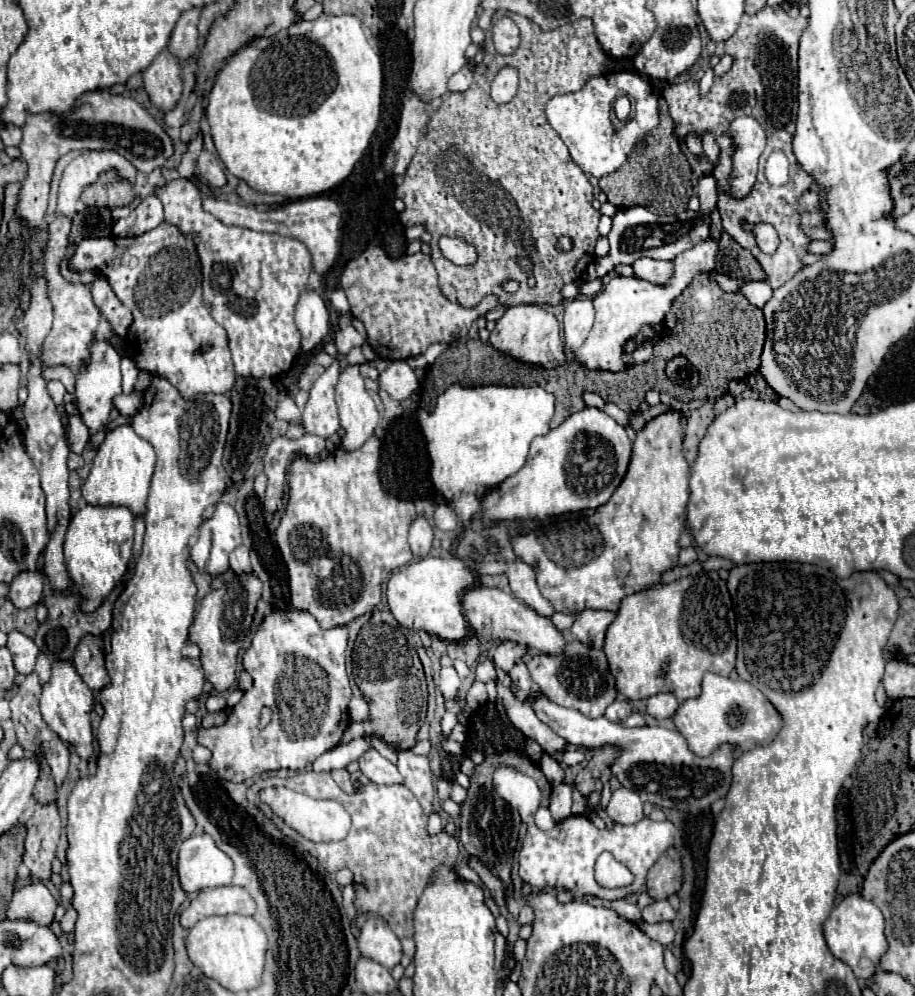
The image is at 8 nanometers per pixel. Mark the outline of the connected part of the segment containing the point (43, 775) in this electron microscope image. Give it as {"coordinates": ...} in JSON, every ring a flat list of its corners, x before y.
{"coordinates":[[43,762,39,778,35,782,35,790,33,790,33,798,39,800,41,804,47,804,51,800,55,800,55,782,51,776,51,768]]}

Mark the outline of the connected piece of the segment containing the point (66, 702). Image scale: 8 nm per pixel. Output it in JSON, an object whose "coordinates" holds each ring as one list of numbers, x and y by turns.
{"coordinates":[[55,662,51,670,51,682,45,684,41,696,41,714,49,728,67,742,73,752,85,760,93,762,95,748,93,748,93,732,91,732,91,710,93,710,93,692,81,680,77,670,71,662]]}

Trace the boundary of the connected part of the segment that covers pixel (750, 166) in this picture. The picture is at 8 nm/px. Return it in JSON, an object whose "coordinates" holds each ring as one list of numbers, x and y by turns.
{"coordinates":[[741,116,731,124,731,136,735,138,737,150,733,156,733,180,731,180,731,190,735,196,747,196,751,186,755,184,757,176,757,162,761,152,765,150,765,130,759,126,759,122,751,116]]}

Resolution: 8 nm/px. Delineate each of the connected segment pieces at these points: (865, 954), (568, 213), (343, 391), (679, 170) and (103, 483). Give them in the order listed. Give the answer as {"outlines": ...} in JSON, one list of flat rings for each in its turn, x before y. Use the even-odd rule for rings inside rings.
{"outlines":[[[849,894,831,910,829,918,823,922,823,936,835,958,849,964,857,978,869,978,877,972,879,958,887,952,887,938,883,928,885,922,881,910,859,894]],[[497,12,493,14,493,22,499,16,509,16,521,30,521,44,519,48,503,56,495,50,491,40,491,26,485,30,483,42,483,62,473,68,473,84,467,92,451,92,441,108,431,116,427,126,427,134,419,140,415,160,409,164,403,176,403,202,405,210,399,212,399,220,403,226,421,224,431,236,431,258,439,272,439,288,443,296,451,302,457,302,465,308,477,306,483,296,497,294,503,306,517,306,517,304,551,304,557,306,563,302,561,288,579,280,587,266,595,260,595,242,599,238,597,224,601,214,591,206,593,202,593,186,587,180,585,172,573,162,567,146,559,138,559,134,551,128,545,118,545,104,557,96,575,92,585,86,587,80,607,72,607,54,599,46,595,38,595,28,589,18,575,20,567,26,541,32,535,22,525,16,513,12],[511,64,519,70,519,92,509,104,495,104,489,96,489,86,495,74,505,66],[441,236,455,236,469,242,477,250,477,262,469,266,457,266,449,262,439,246,437,240],[561,236,573,238,573,248,569,252,561,252,557,248,557,240],[517,256,527,256,533,260,533,278,537,286,531,290,527,286,527,272,515,260],[509,280,519,282,519,290,507,294,503,284]],[[347,366,335,388,339,422,343,428,341,450,357,450,371,438,379,412,373,398,365,390,365,378,359,374,359,366]],[[661,98,661,124,653,134,639,144,639,148,631,154,629,162,623,164,619,170,599,178,599,188,607,194,609,202,617,208,631,208,631,206,643,206,651,212,681,212,687,208,687,202,691,198,691,166,681,152,679,142,675,140,673,132,673,120,669,116,667,102]],[[121,424,115,430,111,430,105,436,105,442,95,454,91,474,87,476,83,484,83,498,91,506,123,506,129,508,135,518,141,518,145,514,145,502,147,502,147,492,151,484,155,468,155,450,153,446,139,438,131,424]]]}

